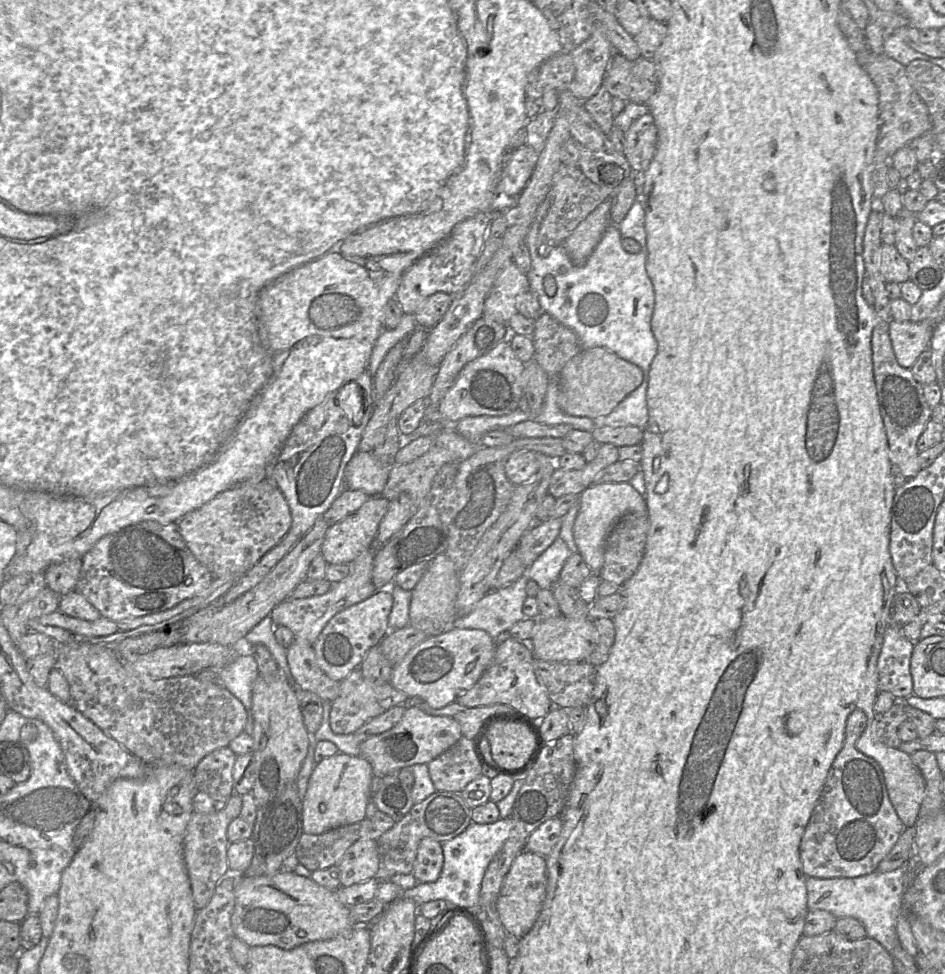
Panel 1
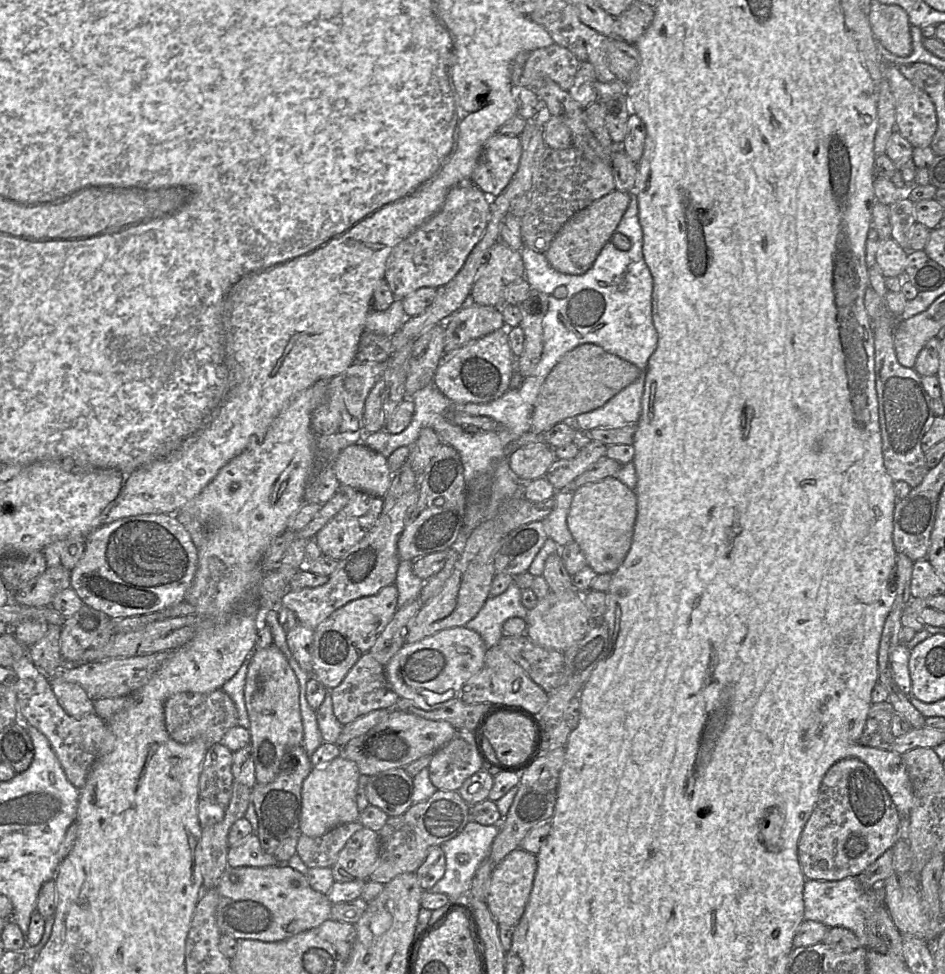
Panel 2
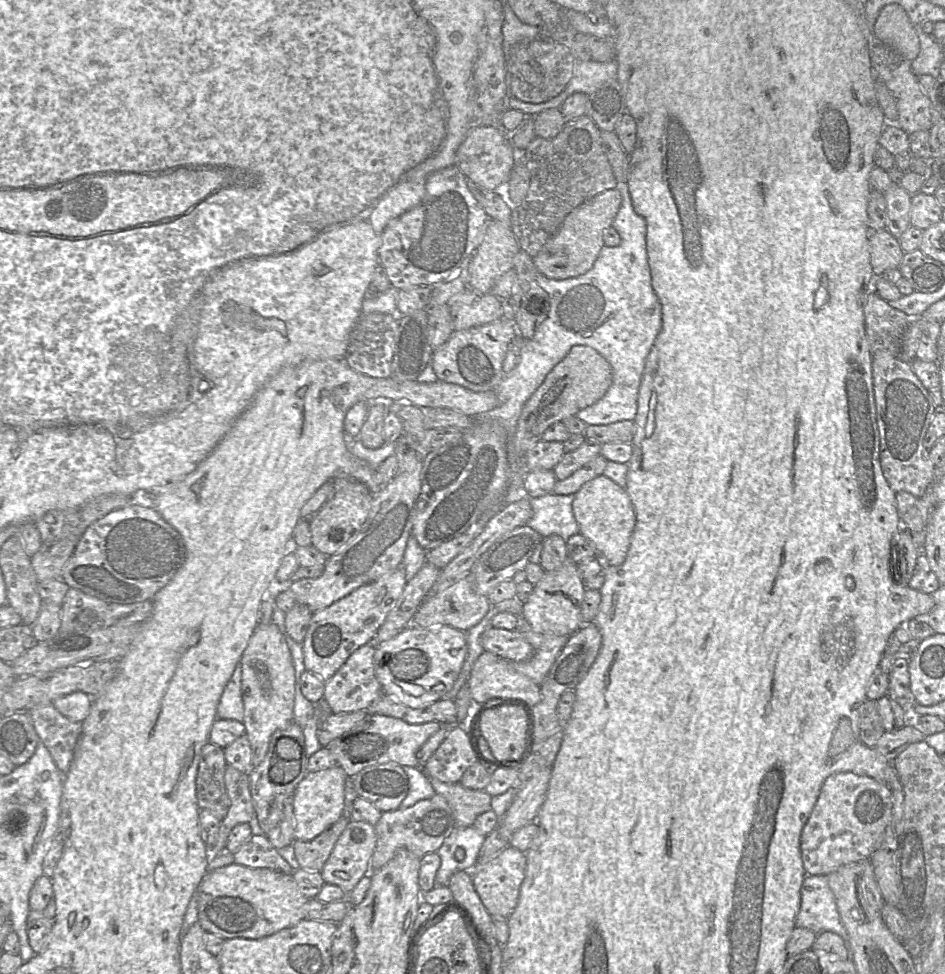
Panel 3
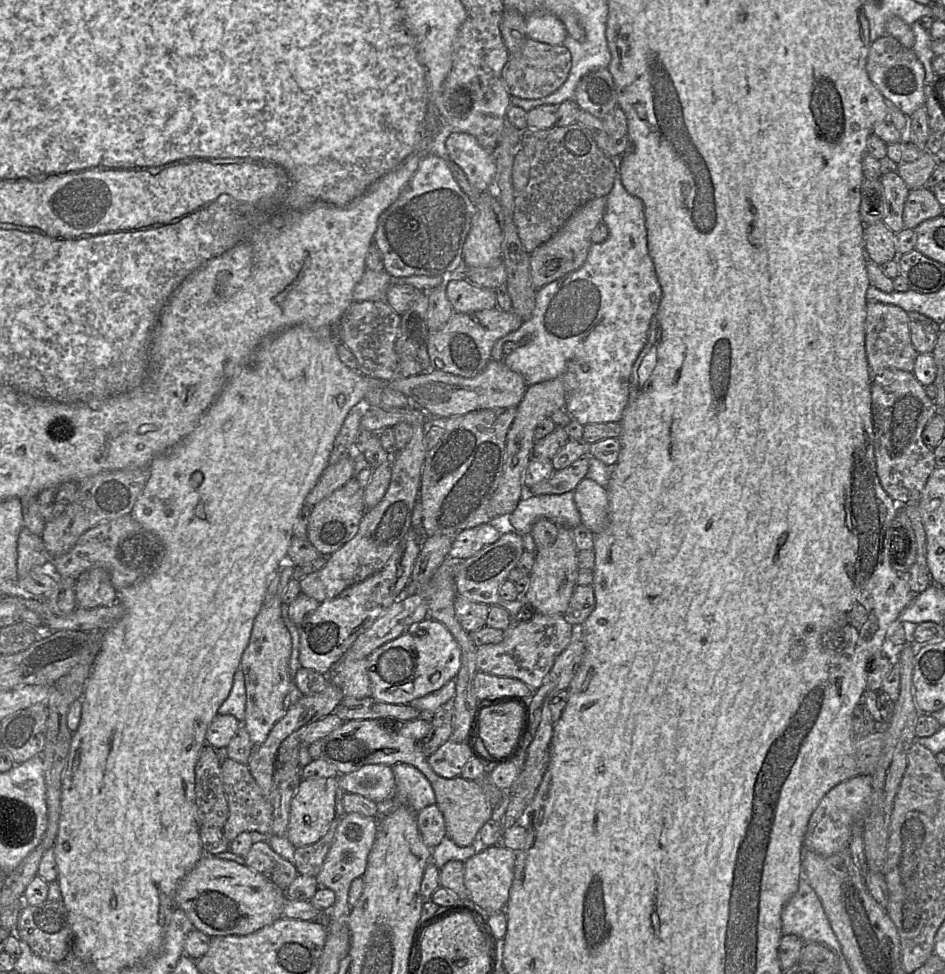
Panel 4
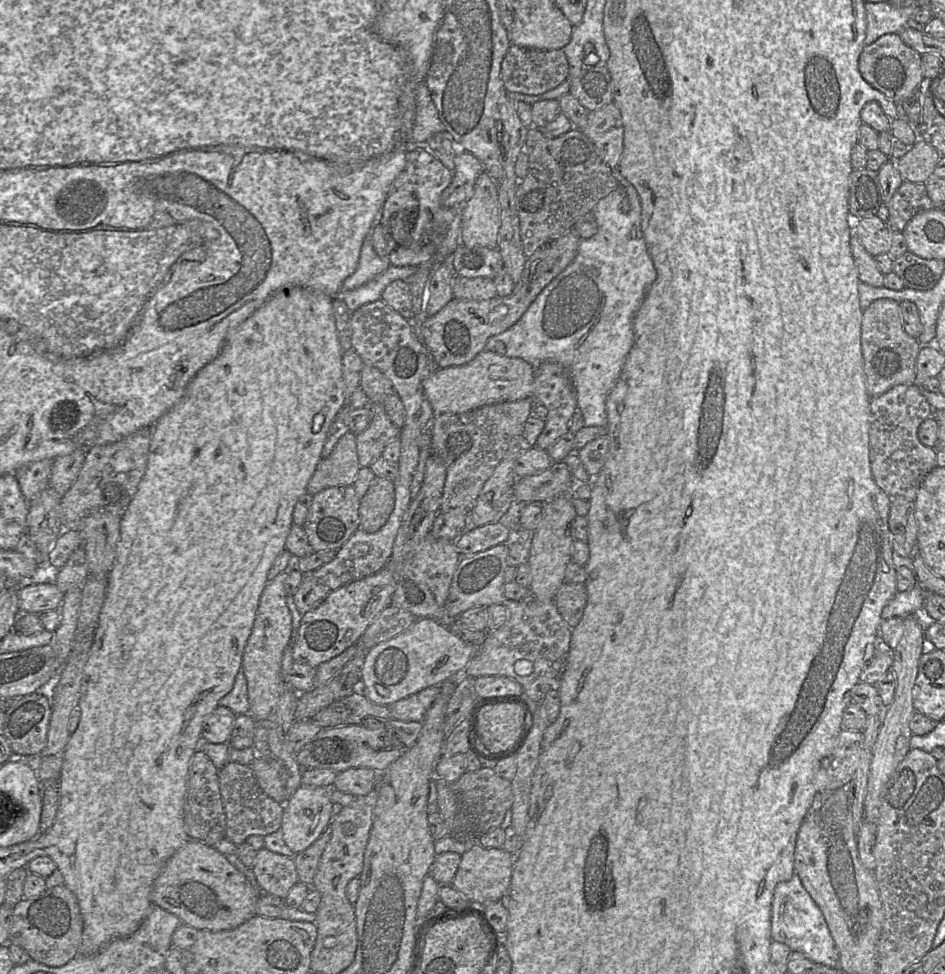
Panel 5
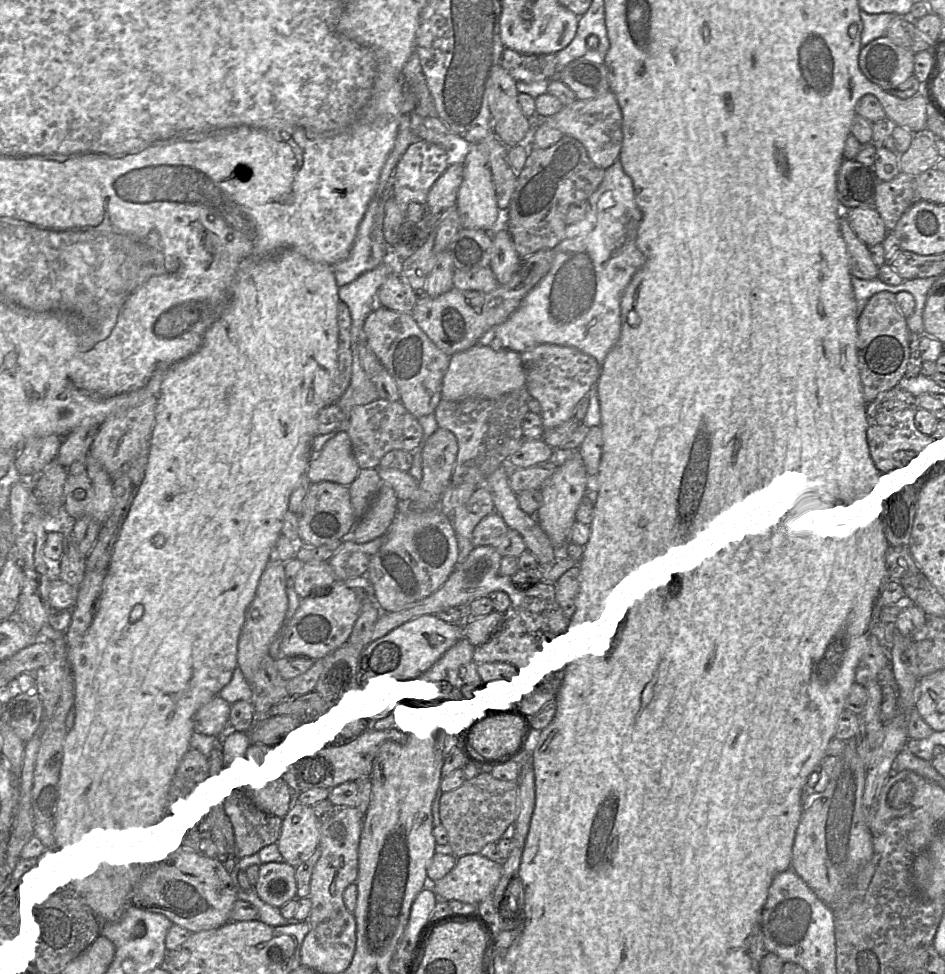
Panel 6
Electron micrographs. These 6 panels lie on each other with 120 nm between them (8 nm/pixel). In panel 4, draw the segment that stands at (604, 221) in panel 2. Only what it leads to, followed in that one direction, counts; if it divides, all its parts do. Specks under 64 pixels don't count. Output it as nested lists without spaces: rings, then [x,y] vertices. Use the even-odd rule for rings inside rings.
[[[604,196],[580,206],[550,240],[530,254],[530,277],[536,290],[579,269],[584,264],[592,245],[591,234],[595,227],[603,222],[606,203],[607,197]]]

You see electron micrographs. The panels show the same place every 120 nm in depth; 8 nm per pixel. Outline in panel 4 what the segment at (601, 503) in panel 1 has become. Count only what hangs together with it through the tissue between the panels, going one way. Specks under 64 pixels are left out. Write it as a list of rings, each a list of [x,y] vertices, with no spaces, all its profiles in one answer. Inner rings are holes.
[[[584,478],[574,490],[575,505],[581,515],[581,524],[593,534],[609,525],[608,491],[594,480]]]

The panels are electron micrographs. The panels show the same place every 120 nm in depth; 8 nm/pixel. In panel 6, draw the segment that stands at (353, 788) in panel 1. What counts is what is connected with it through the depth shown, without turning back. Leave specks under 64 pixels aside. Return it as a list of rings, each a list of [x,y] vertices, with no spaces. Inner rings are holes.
[[[294,798],[277,841],[284,861],[296,867],[311,854],[319,840],[320,818],[312,806]]]

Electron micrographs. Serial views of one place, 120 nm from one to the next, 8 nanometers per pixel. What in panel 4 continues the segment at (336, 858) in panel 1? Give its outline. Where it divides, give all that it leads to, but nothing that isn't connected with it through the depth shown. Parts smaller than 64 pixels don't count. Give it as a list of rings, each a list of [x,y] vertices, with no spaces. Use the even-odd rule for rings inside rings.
[[[335,818],[326,834],[316,843],[295,849],[294,865],[299,874],[316,877],[334,841],[336,829],[341,818]]]

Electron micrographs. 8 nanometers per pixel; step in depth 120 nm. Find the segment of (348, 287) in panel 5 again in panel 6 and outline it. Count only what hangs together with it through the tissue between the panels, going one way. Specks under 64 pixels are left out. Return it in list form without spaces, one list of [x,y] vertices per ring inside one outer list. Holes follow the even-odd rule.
[[[393,181],[380,182],[374,197],[358,226],[357,233],[346,258],[331,265],[337,287],[344,286],[354,281],[361,274],[373,270],[380,265],[388,252],[388,243],[385,241],[382,231],[383,210],[386,201],[393,196]]]

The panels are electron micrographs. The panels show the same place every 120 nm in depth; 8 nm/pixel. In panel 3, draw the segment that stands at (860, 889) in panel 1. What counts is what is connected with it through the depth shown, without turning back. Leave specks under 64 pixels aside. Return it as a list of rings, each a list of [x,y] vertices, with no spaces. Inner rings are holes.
[[[805,876],[795,927],[807,928],[817,935],[826,931],[836,933],[849,949],[848,935],[841,922],[827,876]]]

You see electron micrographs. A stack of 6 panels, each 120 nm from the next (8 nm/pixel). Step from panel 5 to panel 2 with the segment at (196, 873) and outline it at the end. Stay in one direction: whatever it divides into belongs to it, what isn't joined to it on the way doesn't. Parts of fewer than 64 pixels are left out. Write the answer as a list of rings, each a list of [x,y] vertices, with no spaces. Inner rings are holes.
[[[287,864],[270,867],[227,867],[216,885],[218,904],[216,907],[216,922],[221,934],[227,934],[234,939],[253,939],[263,942],[277,942],[290,938],[301,932],[318,927],[324,921],[331,919],[332,903],[328,897],[315,891],[309,885],[306,876]]]

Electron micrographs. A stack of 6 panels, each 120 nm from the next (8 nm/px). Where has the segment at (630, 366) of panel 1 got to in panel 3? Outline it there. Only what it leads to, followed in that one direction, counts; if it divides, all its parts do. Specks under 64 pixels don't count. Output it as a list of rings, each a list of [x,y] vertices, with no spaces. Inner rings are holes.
[[[573,346],[524,404],[512,437],[518,455],[523,458],[541,440],[542,434],[550,425],[575,416],[580,410],[596,403],[611,383],[612,369],[602,355],[589,346]]]

